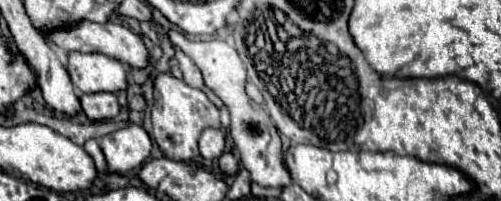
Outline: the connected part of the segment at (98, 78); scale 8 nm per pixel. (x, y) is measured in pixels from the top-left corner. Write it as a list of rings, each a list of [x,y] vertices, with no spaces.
[[[68,53],[68,71],[72,83],[82,93],[118,93],[126,89],[126,69],[118,59],[102,53]]]

